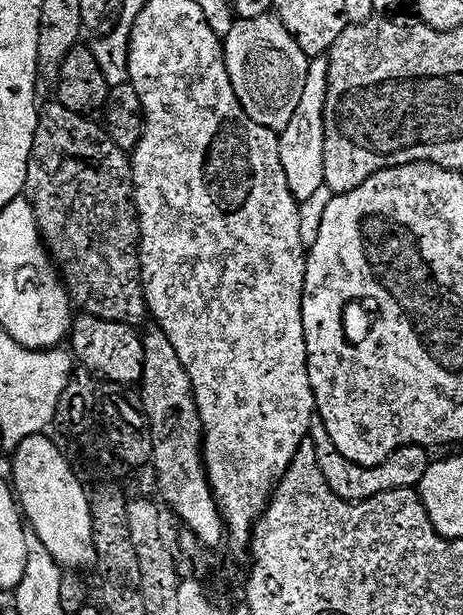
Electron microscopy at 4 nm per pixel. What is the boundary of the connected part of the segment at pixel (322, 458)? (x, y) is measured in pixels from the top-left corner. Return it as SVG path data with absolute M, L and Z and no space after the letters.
M316 414L310 423L310 435L308 437L316 446L316 458L320 462L320 470L324 470L324 478L328 486L341 500L357 502L359 500L371 500L376 498L376 494L388 494L392 490L404 490L405 488L417 489L422 483L424 474L428 474L432 463L431 453L427 449L421 448L419 444L413 444L407 448L401 448L399 452L394 452L382 464L377 464L374 468L361 468L358 464L353 464L328 438L328 426Z

